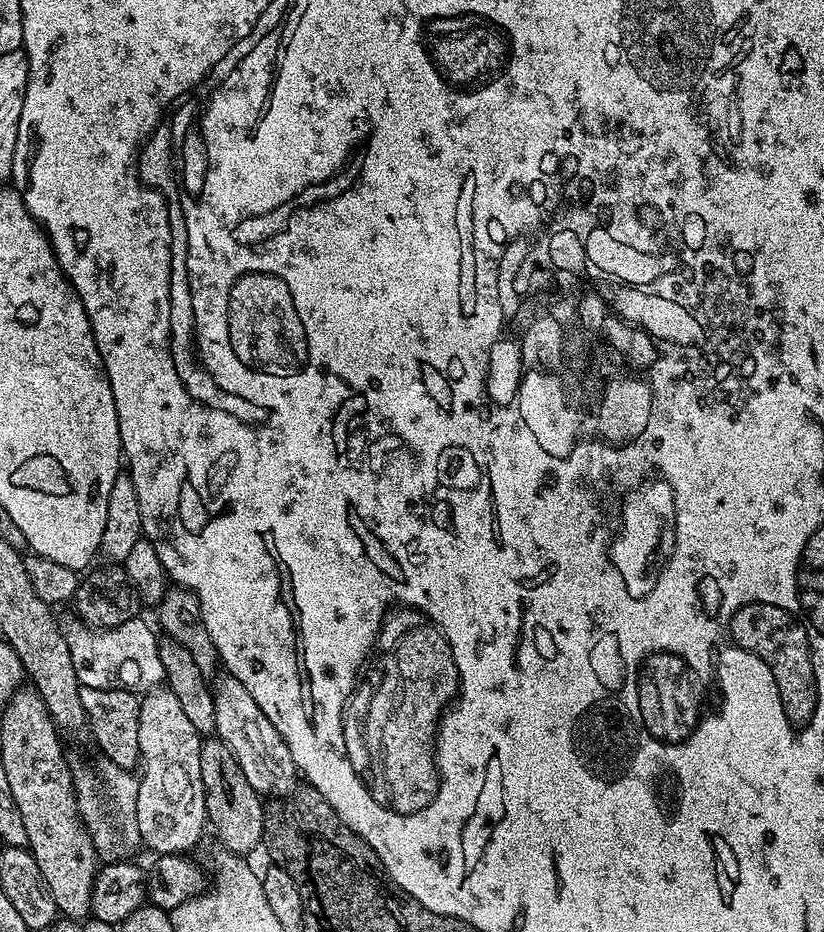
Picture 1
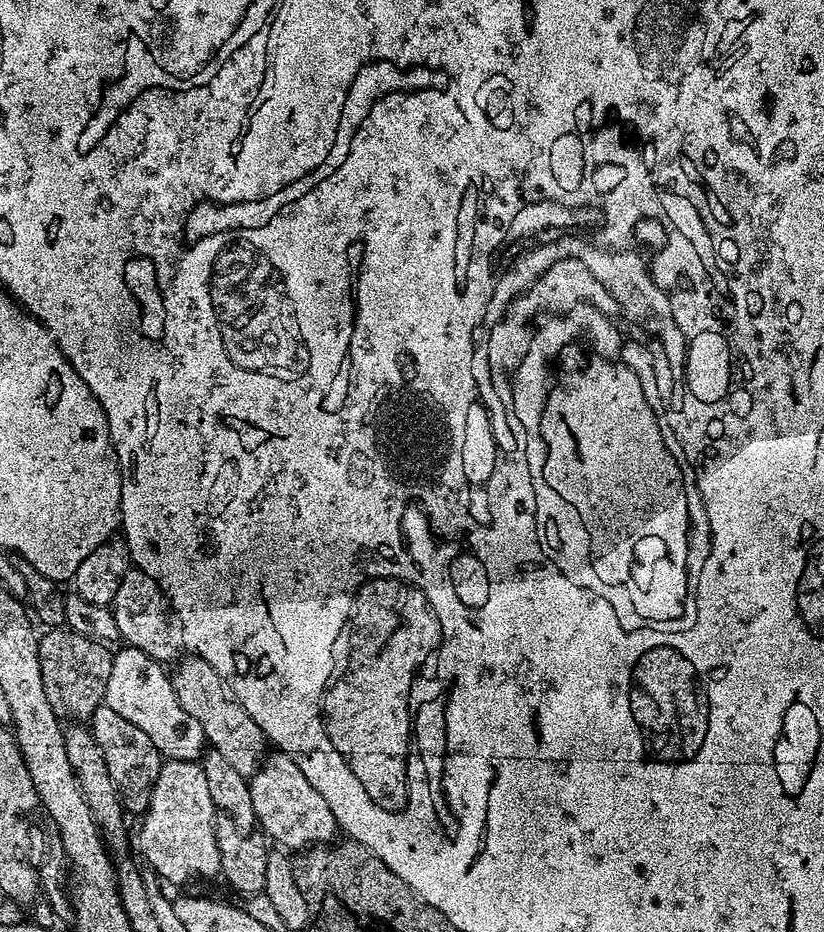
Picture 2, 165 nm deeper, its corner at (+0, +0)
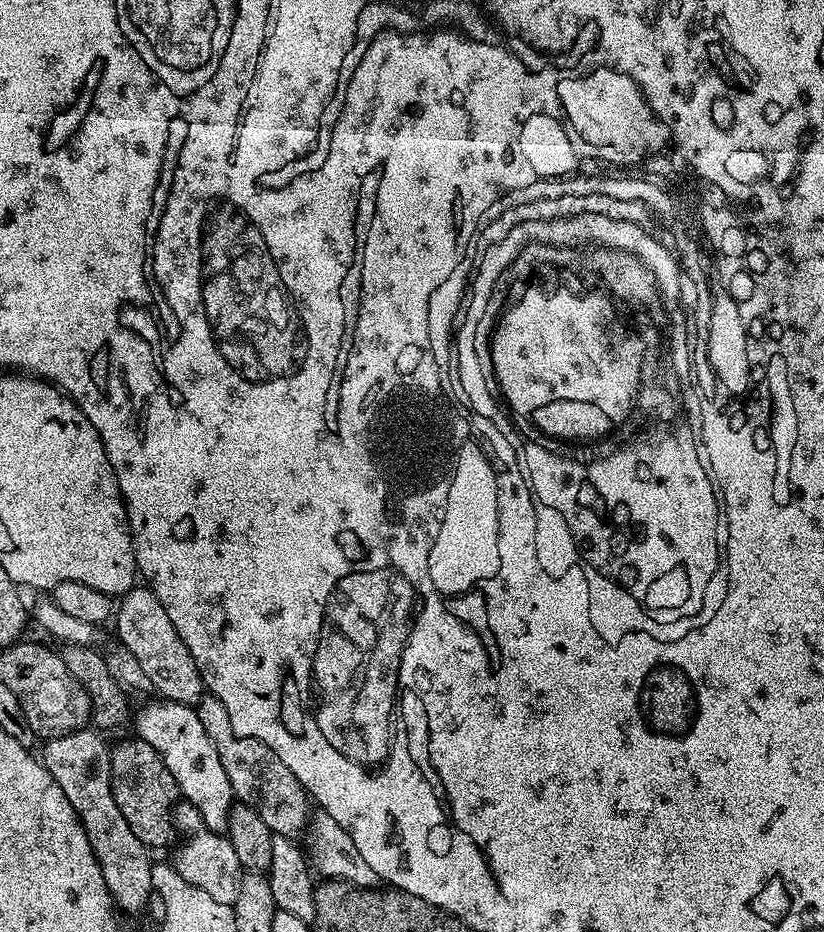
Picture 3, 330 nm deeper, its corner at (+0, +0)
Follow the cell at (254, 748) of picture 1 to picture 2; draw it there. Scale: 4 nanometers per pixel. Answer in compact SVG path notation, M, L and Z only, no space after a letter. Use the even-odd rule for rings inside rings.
M279 750L269 753L248 781L257 825L273 843L276 841L288 850L303 850L320 843L331 843L337 837L339 824L326 798L310 786L302 770L288 755Z

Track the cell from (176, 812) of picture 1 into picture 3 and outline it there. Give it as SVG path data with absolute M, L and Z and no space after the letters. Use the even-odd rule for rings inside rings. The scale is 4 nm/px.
M189 802L177 803L174 809L174 819L177 829L184 832L188 837L184 840L184 845L176 852L174 867L186 882L206 890L214 902L222 902L229 906L235 905L238 898L238 892L242 890L242 878L246 871L243 864L238 862L238 854L234 850L231 840L227 835L219 832L213 832L207 824L204 823L200 812L195 805Z

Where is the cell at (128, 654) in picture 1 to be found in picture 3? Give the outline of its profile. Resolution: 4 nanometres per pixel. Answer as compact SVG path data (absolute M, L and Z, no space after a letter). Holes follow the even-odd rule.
M153 699L149 704L135 709L135 735L146 741L164 759L166 770L174 774L179 795L195 805L204 823L213 832L223 833L228 827L228 816L232 813L234 795L230 778L222 766L222 759L219 758L218 750L199 721L197 709L166 699Z

